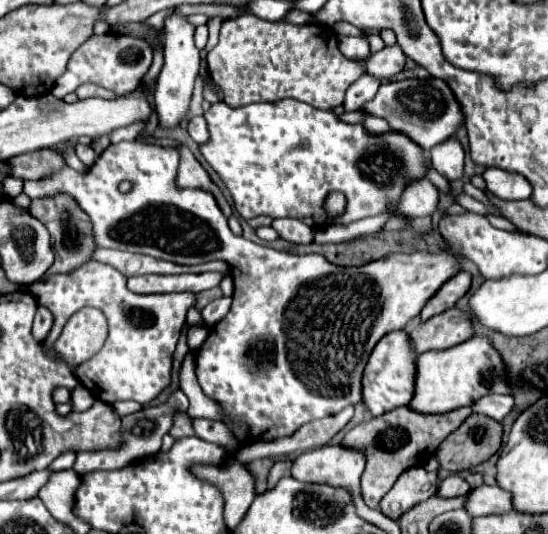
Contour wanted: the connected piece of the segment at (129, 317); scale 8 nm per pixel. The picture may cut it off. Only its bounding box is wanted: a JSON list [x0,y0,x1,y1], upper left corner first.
[29,261,195,405]

